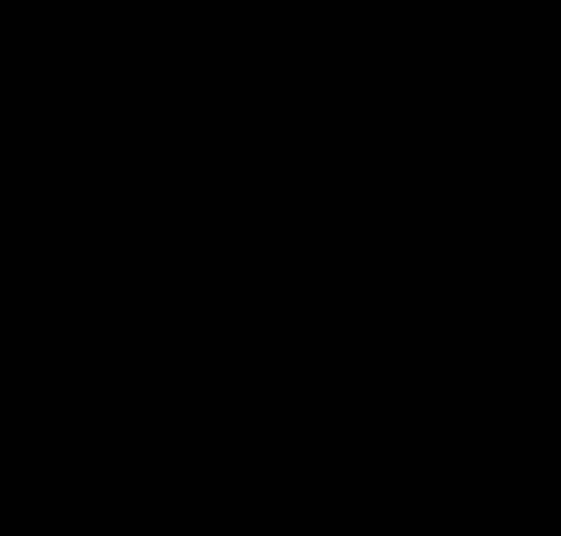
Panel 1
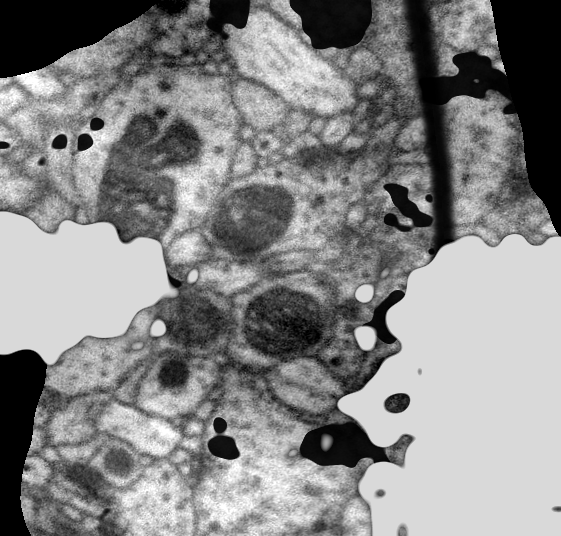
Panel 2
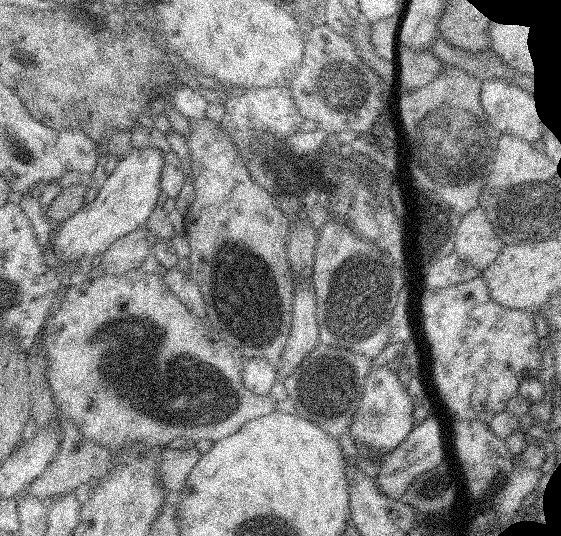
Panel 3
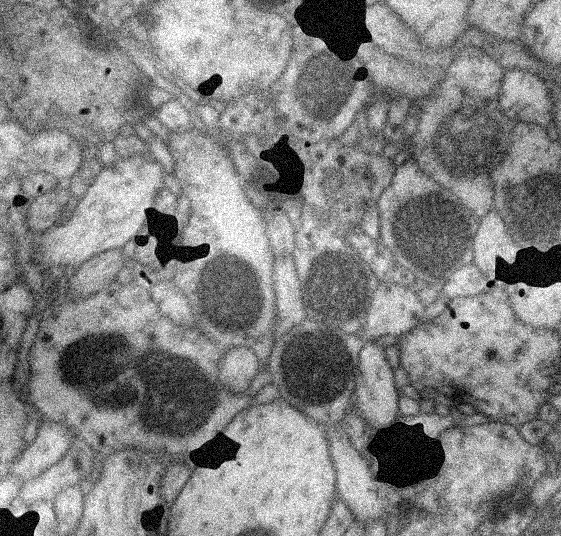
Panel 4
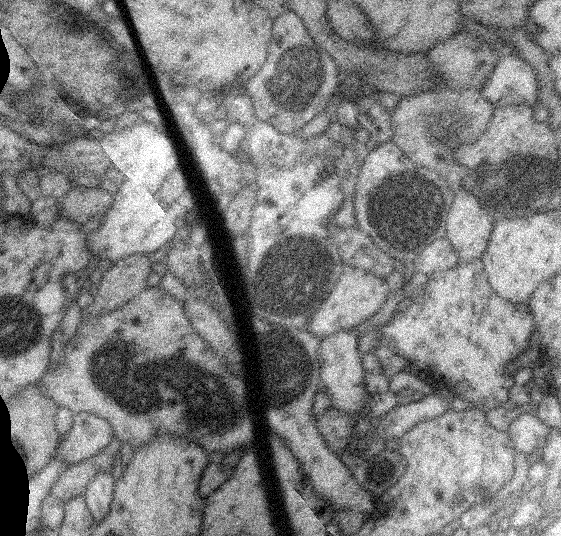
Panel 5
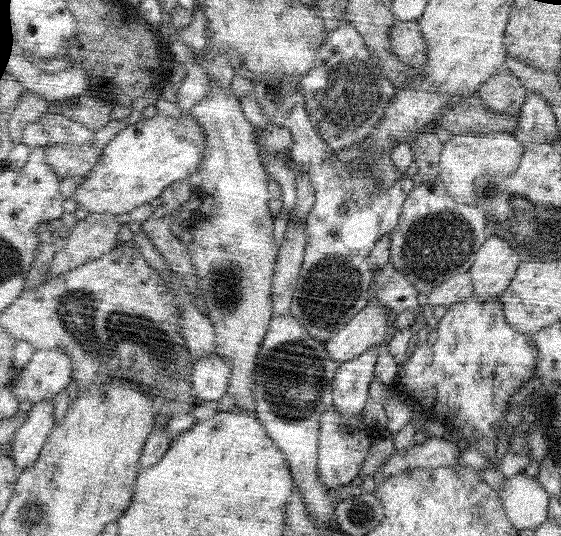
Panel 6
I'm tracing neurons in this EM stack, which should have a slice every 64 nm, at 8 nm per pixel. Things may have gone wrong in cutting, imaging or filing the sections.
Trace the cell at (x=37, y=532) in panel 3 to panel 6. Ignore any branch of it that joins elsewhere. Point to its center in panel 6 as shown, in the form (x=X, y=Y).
(x=1, y=484)

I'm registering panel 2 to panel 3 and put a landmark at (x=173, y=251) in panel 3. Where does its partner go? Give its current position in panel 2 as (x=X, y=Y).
(x=268, y=148)

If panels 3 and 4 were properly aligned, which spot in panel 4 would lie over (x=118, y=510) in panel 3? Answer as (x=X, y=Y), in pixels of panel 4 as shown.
(x=121, y=519)

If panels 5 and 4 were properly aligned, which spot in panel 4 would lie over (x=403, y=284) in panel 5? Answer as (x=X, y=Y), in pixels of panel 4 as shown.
(x=430, y=304)

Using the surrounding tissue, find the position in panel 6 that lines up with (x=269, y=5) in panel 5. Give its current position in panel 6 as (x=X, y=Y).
(x=328, y=12)

